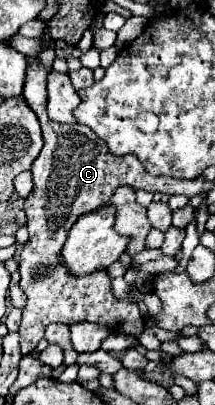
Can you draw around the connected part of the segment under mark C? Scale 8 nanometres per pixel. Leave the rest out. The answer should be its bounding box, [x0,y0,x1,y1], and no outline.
[19,46,171,356]

